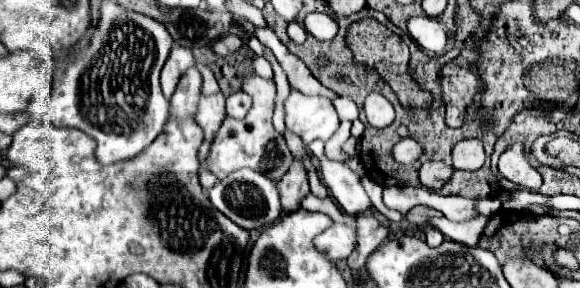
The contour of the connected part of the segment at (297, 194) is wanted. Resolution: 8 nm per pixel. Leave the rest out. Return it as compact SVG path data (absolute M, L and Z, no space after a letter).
M294 159L294 165L290 167L290 171L276 185L278 185L278 193L282 199L282 211L284 213L298 211L302 199L310 193L306 171L304 171L302 163L296 159Z

